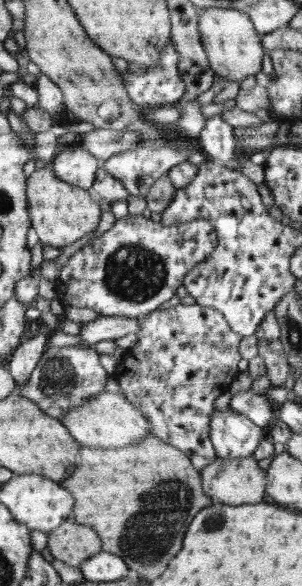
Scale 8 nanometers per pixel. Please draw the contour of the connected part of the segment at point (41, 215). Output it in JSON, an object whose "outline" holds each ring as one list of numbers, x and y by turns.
{"outline":[[48,163,43,169,34,171,27,178,26,195,30,205,31,226,36,230,39,242,60,249,96,230,103,210,94,192,58,179,52,169,51,163]]}

